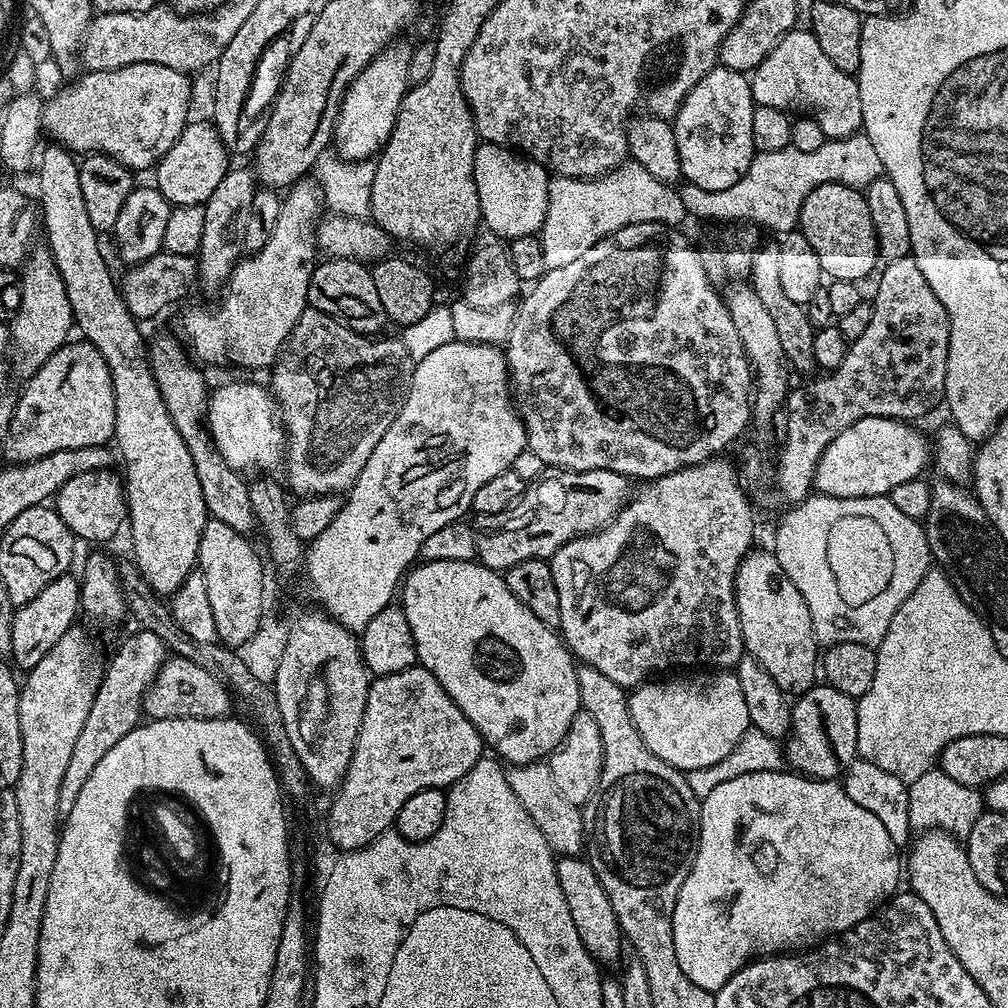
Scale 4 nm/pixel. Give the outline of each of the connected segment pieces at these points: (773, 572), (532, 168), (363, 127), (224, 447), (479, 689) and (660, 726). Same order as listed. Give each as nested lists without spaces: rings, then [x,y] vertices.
[[[757,547],[744,555],[736,575],[736,605],[747,655],[753,657],[774,678],[781,690],[795,698],[810,690],[818,680],[818,641],[806,598],[786,578],[775,551]]]
[[[477,143],[476,157],[474,158],[474,182],[478,190],[478,202],[480,203],[480,218],[483,227],[493,232],[493,237],[503,238],[511,242],[523,236],[534,236],[540,231],[546,218],[548,209],[548,181],[550,173],[536,160],[530,160],[527,156],[511,148],[505,148],[502,144]]]
[[[393,42],[387,48],[383,48],[377,56],[369,62],[363,70],[354,78],[354,82],[344,92],[340,103],[340,113],[336,119],[336,131],[334,133],[334,148],[339,155],[346,160],[366,160],[375,157],[383,148],[394,130],[394,122],[398,118],[400,103],[408,93],[408,71],[410,70],[410,58],[412,48],[409,45]]]
[[[240,380],[237,384],[224,384],[220,389],[213,391],[208,397],[208,411],[206,413],[206,427],[209,436],[222,454],[222,458],[237,472],[247,473],[247,468],[253,468],[256,474],[272,474],[284,463],[286,451],[286,433],[280,419],[280,409],[276,397],[267,387],[260,384],[247,384]]]
[[[425,560],[417,563],[403,577],[402,596],[403,592],[402,607],[406,614],[406,622],[410,622],[410,630],[414,634],[416,659],[419,667],[434,674],[434,678],[438,678],[442,690],[446,690],[446,694],[450,694],[450,698],[458,706],[458,710],[462,710],[462,714],[466,714],[466,718],[470,718],[470,722],[474,722],[474,726],[483,738],[485,745],[491,751],[493,748],[497,752],[493,753],[509,765],[534,764],[551,756],[566,738],[574,718],[582,710],[580,691],[578,690],[578,674],[576,673],[578,664],[572,653],[568,651],[568,645],[564,643],[559,631],[546,626],[538,618],[534,618],[534,614],[530,614],[530,610],[526,610],[526,606],[522,606],[522,602],[518,602],[518,598],[512,593],[510,586],[506,586],[503,575],[497,569],[488,568],[476,560],[467,560],[466,562],[446,562],[445,560],[430,562]]]
[[[700,670],[695,674],[684,674],[681,680],[664,679],[668,678],[656,678],[631,689],[628,698],[632,721],[646,746],[651,752],[658,754],[662,762],[681,770],[710,766],[726,758],[726,754],[730,754],[730,750],[738,746],[742,734],[750,727],[745,695],[742,694],[741,683],[738,682],[735,671]]]

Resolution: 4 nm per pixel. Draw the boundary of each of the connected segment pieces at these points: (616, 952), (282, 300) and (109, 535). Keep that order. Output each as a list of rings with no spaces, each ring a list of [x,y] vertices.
[[[580,856],[559,857],[556,873],[559,886],[566,897],[566,907],[570,910],[570,918],[574,918],[578,938],[582,938],[582,946],[586,946],[592,959],[601,965],[614,963],[620,956],[620,940],[622,944],[620,923],[614,914],[614,906],[610,906],[610,898],[591,863]]]
[[[308,178],[298,180],[287,189],[283,201],[284,205],[278,214],[278,226],[274,226],[274,238],[270,238],[270,242],[266,242],[262,250],[245,255],[236,265],[228,283],[222,289],[224,297],[221,298],[220,304],[214,305],[212,309],[196,304],[181,314],[183,343],[201,365],[224,364],[229,360],[230,363],[241,364],[244,368],[271,369],[280,349],[287,344],[288,336],[294,330],[298,318],[304,309],[309,307],[308,287],[312,281],[312,270],[318,263],[315,235],[316,225],[322,216],[320,185]]]
[[[107,468],[90,470],[86,474],[70,478],[56,491],[54,497],[56,513],[62,518],[62,522],[66,522],[72,535],[81,541],[93,540],[96,546],[100,546],[103,540],[114,539],[120,527],[125,527],[128,515],[126,488],[121,477],[119,480],[114,473],[115,471]]]

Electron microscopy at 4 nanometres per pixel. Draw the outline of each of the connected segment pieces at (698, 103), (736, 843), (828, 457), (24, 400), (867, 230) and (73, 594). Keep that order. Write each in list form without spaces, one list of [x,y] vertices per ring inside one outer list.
[[[723,66],[712,68],[692,87],[690,94],[686,94],[682,106],[676,111],[671,126],[678,142],[681,175],[691,187],[709,192],[722,191],[746,174],[752,157],[757,153],[754,146],[754,110],[757,105],[752,102],[748,81],[749,77],[743,72],[735,72]]]
[[[781,770],[742,774],[742,778],[730,778],[730,782],[722,782],[722,786],[716,787],[708,799],[701,803],[700,844],[696,847],[694,866],[686,882],[682,882],[682,890],[678,890],[678,902],[674,906],[674,950],[678,954],[678,966],[682,966],[682,974],[686,974],[694,986],[702,986],[702,990],[714,994],[726,986],[728,979],[739,968],[749,963],[750,957],[763,958],[811,950],[821,942],[850,930],[871,916],[889,898],[897,895],[901,887],[899,884],[902,884],[902,856],[896,852],[899,852],[898,845],[892,841],[890,834],[886,834],[886,826],[882,826],[882,822],[878,822],[870,810],[862,810],[854,798],[845,794],[843,783],[836,780],[813,780],[792,770]]]
[[[871,416],[846,426],[818,458],[812,479],[815,491],[834,498],[866,498],[888,496],[894,486],[910,482],[930,464],[930,440],[916,429],[917,425],[885,416]]]
[[[69,342],[55,354],[23,385],[24,393],[16,396],[14,418],[2,446],[8,464],[29,464],[46,454],[78,450],[82,446],[105,446],[114,437],[114,386],[106,358],[98,354],[93,344]]]
[[[824,184],[810,190],[809,196],[802,203],[798,231],[806,238],[806,242],[810,242],[810,246],[814,246],[814,254],[818,254],[818,262],[822,266],[825,277],[832,280],[864,282],[872,271],[873,273],[877,271],[880,251],[876,245],[870,206],[866,206],[866,198],[861,189],[842,184]]]
[[[72,574],[54,578],[54,582],[50,582],[50,586],[42,590],[42,594],[30,598],[30,602],[19,605],[13,611],[11,663],[17,669],[21,668],[20,670],[38,666],[38,662],[42,662],[42,658],[50,654],[58,638],[62,638],[62,634],[66,634],[66,630],[70,630],[77,623],[76,612],[78,616],[80,611],[79,579],[75,575],[72,577]]]

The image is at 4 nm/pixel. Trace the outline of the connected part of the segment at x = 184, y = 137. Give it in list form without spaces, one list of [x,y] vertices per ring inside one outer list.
[[[207,119],[196,120],[184,125],[182,134],[178,134],[178,142],[166,150],[166,154],[160,159],[154,169],[154,187],[168,199],[168,203],[175,206],[194,206],[205,204],[214,194],[218,182],[228,173],[230,161],[228,161],[229,145],[224,144],[215,124]]]

